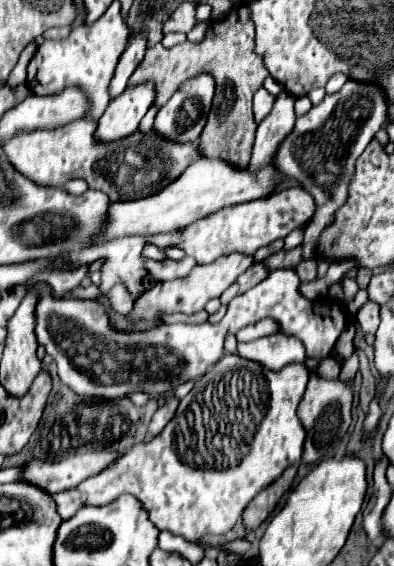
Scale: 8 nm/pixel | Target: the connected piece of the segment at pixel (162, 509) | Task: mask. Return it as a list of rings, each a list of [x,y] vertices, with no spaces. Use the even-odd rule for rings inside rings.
[[[225,355],[197,381],[189,395],[181,399],[175,419],[157,437],[133,445],[99,475],[81,481],[73,489],[53,495],[59,517],[67,521],[81,507],[103,507],[119,499],[119,495],[129,493],[137,497],[137,501],[149,513],[149,521],[161,531],[165,529],[173,535],[181,535],[187,541],[199,541],[205,535],[225,535],[229,529],[233,529],[247,503],[259,491],[271,485],[289,465],[299,463],[305,429],[297,419],[297,405],[305,393],[307,381],[309,371],[303,363],[291,363],[281,371],[271,371],[237,355]]]

